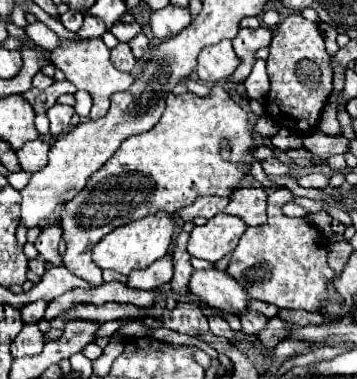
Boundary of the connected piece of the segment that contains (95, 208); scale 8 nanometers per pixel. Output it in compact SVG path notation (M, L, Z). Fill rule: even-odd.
M212 87L210 97L198 97L194 93L184 95L168 93L166 111L158 121L158 125L144 135L134 135L126 139L120 145L120 149L112 155L112 159L108 159L108 163L104 163L104 167L100 167L100 171L96 171L88 179L86 187L62 207L60 213L62 239L66 241L66 253L62 257L64 267L88 283L100 285L102 283L100 267L92 261L94 243L98 243L106 233L114 231L116 227L142 219L158 209L176 213L180 207L192 205L196 197L230 195L238 187L240 179L248 173L248 165L244 169L244 157L250 157L252 151L254 151L254 139L248 113L222 87ZM222 141L230 143L230 161L224 161L220 157Z

